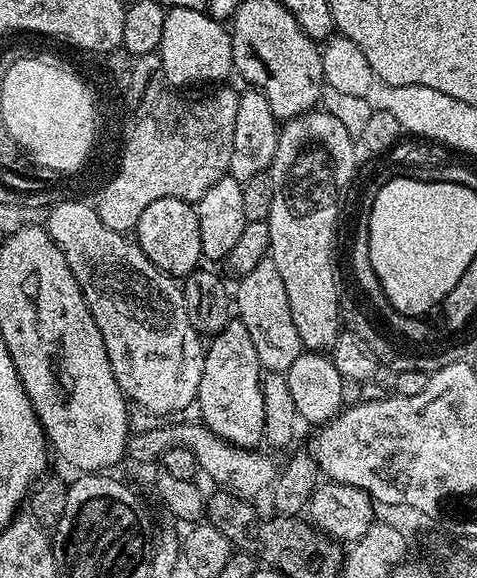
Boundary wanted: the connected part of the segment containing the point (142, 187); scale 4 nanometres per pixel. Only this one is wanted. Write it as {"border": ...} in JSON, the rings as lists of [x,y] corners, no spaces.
{"border":[[[218,87],[215,93],[206,93],[203,97],[194,95],[186,103],[173,102],[167,96],[162,100],[162,106],[158,106],[154,113],[147,117],[146,122],[138,125],[137,132],[134,132],[133,140],[130,140],[129,148],[125,151],[125,158],[117,166],[118,169],[114,173],[114,178],[107,183],[102,189],[102,194],[96,200],[96,208],[100,219],[104,223],[104,227],[108,227],[112,231],[126,235],[131,231],[137,230],[138,220],[144,211],[144,207],[148,207],[148,203],[156,203],[156,199],[180,199],[181,201],[189,201],[196,203],[204,195],[204,191],[208,191],[208,187],[212,187],[212,183],[216,183],[222,177],[227,176],[230,172],[230,160],[232,159],[232,135],[236,131],[236,111],[238,110],[239,90],[222,89],[226,87]]]}

